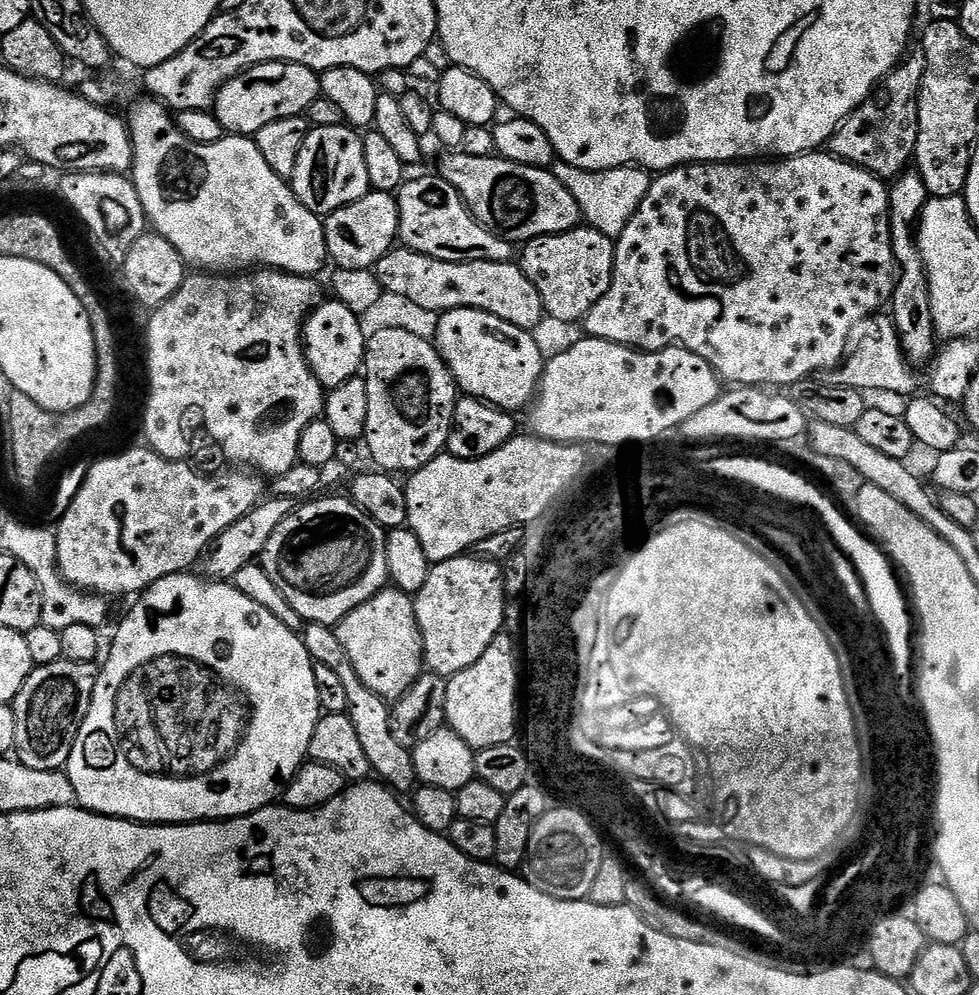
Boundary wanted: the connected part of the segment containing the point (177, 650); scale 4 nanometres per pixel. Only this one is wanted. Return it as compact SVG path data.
M192 575L167 576L139 593L134 600L136 605L117 626L112 645L109 648L107 645L106 655L98 668L90 710L86 710L86 718L78 730L78 738L74 738L74 750L70 750L66 765L70 786L74 786L76 804L87 812L138 824L158 825L219 822L249 816L251 812L279 801L282 790L288 787L296 771L308 760L310 738L314 738L314 726L318 726L322 713L314 683L314 661L303 639L297 633L286 630L286 626L282 626L270 610L258 606L258 602L250 602L250 598L246 598L246 594L239 592L231 583L213 582L208 578L199 580Z

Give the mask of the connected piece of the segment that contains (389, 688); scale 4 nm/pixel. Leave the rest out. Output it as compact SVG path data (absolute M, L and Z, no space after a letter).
M395 586L385 587L374 598L362 602L362 606L350 610L335 629L342 650L346 650L346 658L350 658L350 666L354 666L354 674L383 700L396 701L425 671L424 643L418 630L413 597L399 592Z

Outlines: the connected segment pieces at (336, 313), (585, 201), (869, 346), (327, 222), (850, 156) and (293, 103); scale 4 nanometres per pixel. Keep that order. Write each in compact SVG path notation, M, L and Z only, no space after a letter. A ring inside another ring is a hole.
M335 298L330 302L321 302L312 309L304 322L304 356L318 382L326 390L350 382L350 378L361 375L364 367L364 349L366 340L362 336L360 317L352 313Z
M563 162L551 165L550 170L574 194L574 202L578 202L583 223L589 228L598 230L603 236L618 238L622 230L634 218L638 206L642 206L642 198L650 190L653 177L639 166L611 168L610 170L582 170L578 166L570 166Z
M877 314L859 325L854 343L835 373L834 380L841 388L853 388L865 394L889 392L892 396L908 398L915 393L912 391L916 388L916 372L917 369L904 356L891 315Z
M369 190L358 202L342 206L323 217L328 259L337 269L366 271L375 269L377 262L391 252L400 235L398 202L391 192Z
M909 51L896 69L872 89L872 95L866 97L840 123L830 141L832 155L880 177L885 182L895 180L913 163L916 155L918 98L922 74L926 74L923 51Z
M268 60L247 68L240 76L230 78L216 91L214 114L222 122L225 133L233 136L255 137L262 126L278 122L278 118L304 116L314 101L321 99L320 78L315 68Z

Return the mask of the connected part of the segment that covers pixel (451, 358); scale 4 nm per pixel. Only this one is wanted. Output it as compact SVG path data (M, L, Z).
M455 308L441 315L434 343L450 374L455 378L457 389L463 395L473 396L495 408L503 408L505 412L516 414L519 413L519 408L527 409L536 399L536 390L544 373L546 355L544 356L539 342L532 336L535 335L529 329L510 326L510 322L494 318L494 314L486 314L473 308Z

